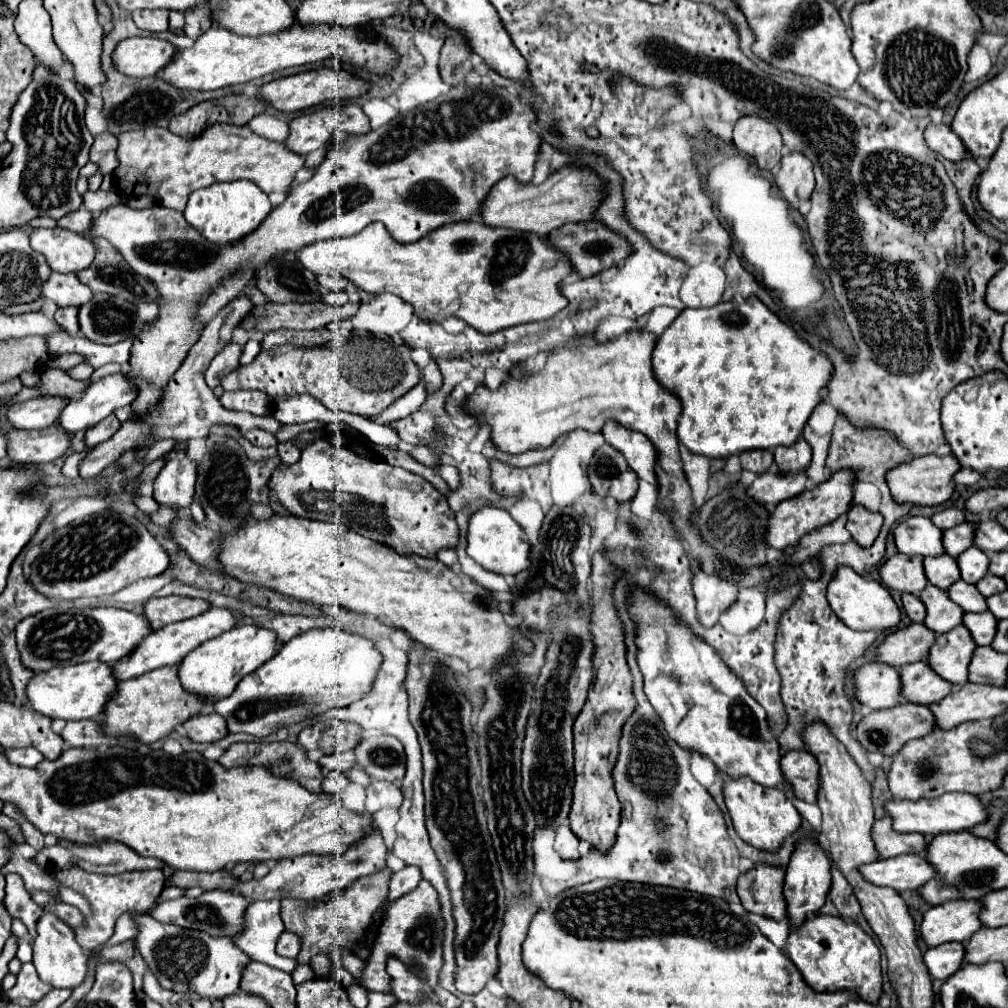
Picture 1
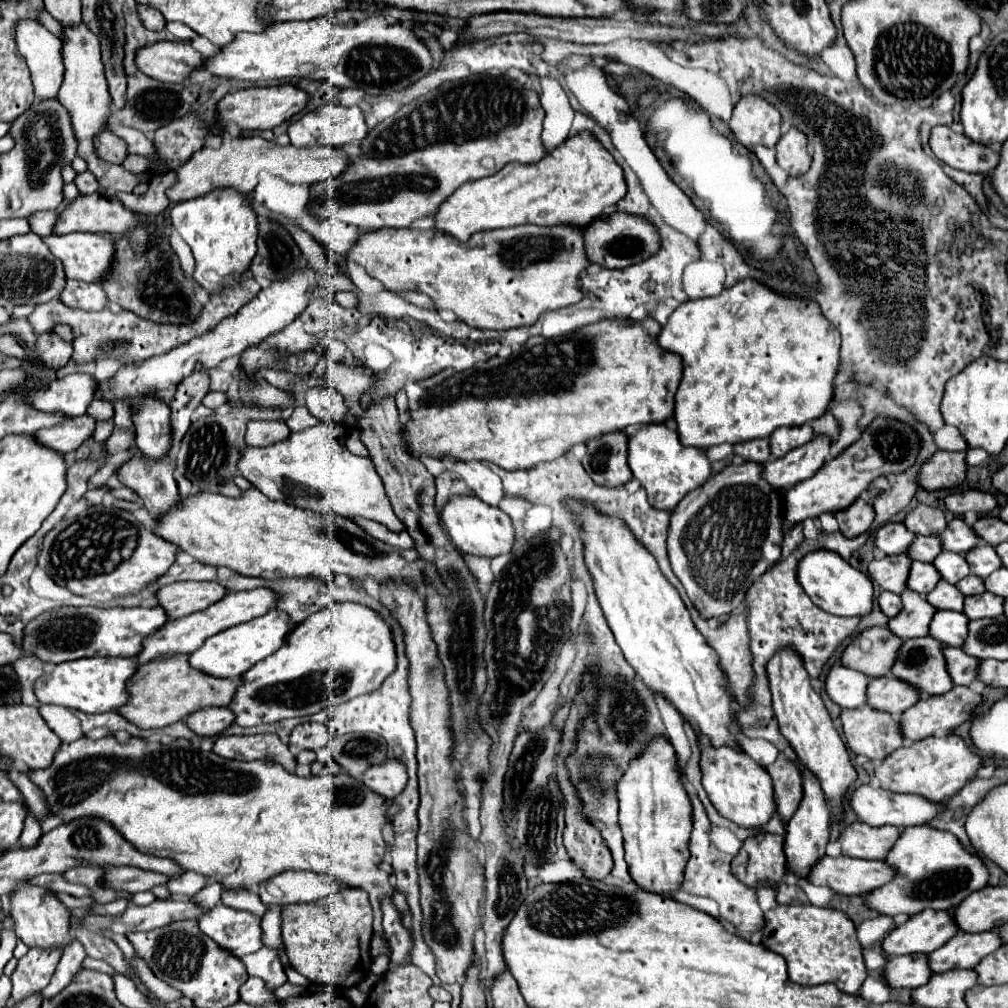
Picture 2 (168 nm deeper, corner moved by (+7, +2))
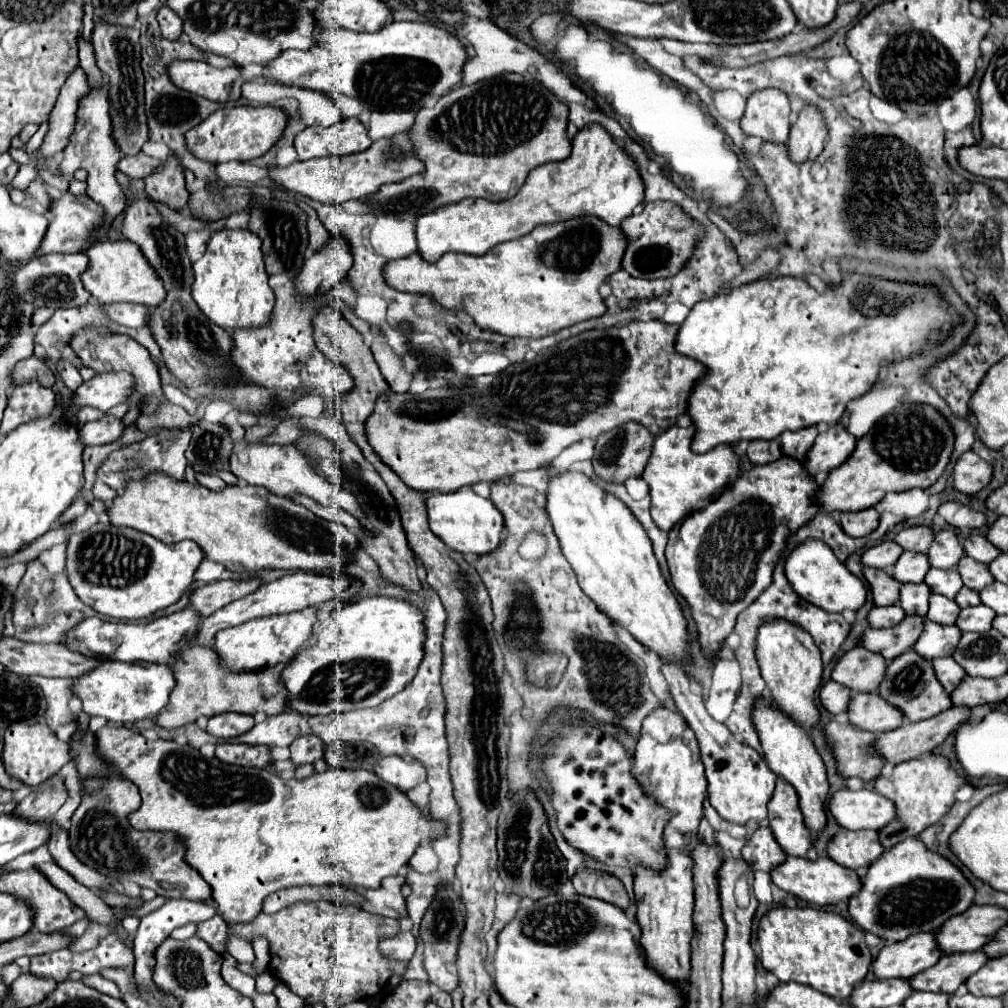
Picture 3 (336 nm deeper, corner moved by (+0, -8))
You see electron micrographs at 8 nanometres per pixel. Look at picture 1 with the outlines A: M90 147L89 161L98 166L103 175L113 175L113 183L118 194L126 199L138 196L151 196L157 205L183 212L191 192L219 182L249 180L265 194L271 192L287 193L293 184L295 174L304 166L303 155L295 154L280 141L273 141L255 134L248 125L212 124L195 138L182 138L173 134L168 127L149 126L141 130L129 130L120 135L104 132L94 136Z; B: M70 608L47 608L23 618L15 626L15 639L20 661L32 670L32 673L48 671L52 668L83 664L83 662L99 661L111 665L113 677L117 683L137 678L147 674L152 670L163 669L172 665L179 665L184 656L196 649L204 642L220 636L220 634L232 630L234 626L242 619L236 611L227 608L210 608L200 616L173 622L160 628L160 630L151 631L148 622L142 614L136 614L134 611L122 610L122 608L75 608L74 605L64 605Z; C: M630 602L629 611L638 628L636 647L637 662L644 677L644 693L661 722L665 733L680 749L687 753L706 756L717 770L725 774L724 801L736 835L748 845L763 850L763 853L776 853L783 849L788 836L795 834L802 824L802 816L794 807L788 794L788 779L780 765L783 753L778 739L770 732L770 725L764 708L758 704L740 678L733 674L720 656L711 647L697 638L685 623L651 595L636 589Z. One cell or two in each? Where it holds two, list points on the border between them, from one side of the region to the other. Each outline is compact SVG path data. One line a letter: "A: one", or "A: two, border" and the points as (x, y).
A: two, border (117, 135), (115, 149), (116, 166), (112, 171), (113, 174)
B: two, border (151, 633), (148, 633), (129, 653), (110, 664)
C: two, border (726, 777), (749, 777), (761, 785), (774, 786), (787, 791)

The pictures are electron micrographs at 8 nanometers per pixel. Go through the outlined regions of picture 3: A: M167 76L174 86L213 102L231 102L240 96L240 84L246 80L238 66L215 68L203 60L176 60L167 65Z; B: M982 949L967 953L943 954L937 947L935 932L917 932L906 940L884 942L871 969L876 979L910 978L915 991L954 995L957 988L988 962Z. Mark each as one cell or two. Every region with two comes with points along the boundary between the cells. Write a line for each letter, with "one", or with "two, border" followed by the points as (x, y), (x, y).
A: one
B: two, border (943, 954), (933, 965), (910, 978)

